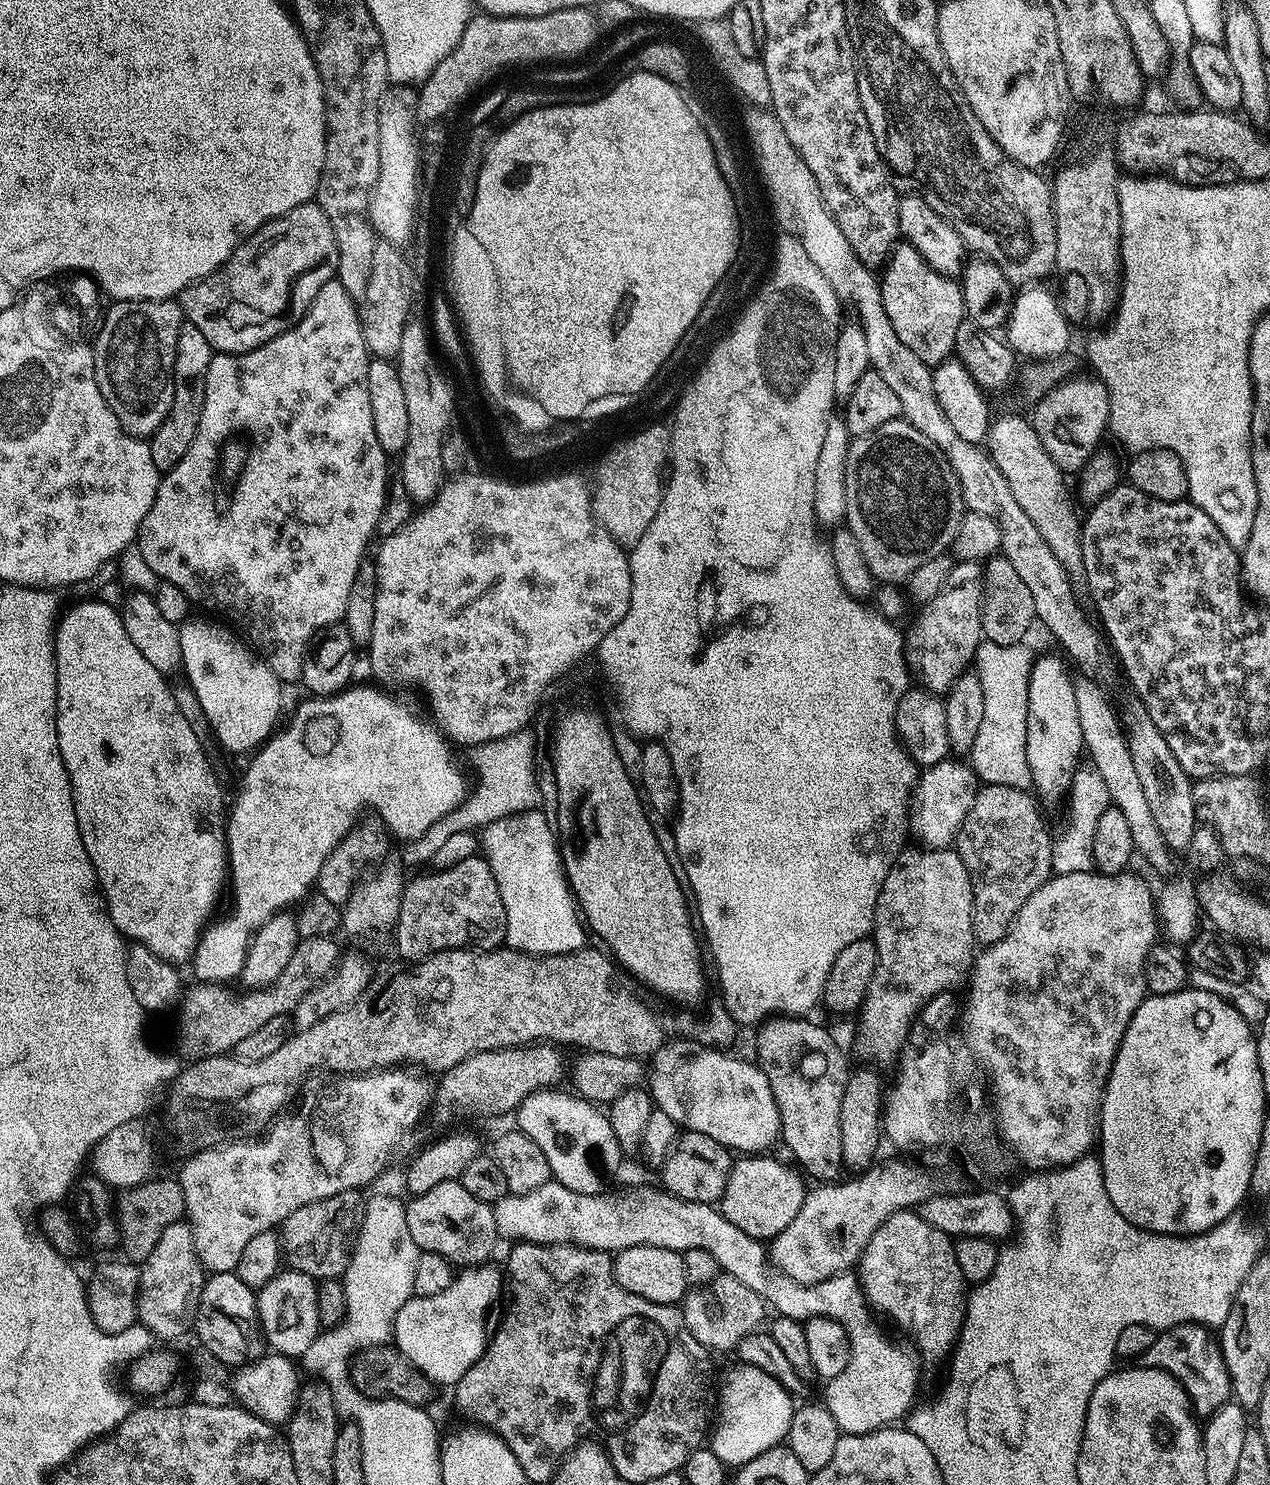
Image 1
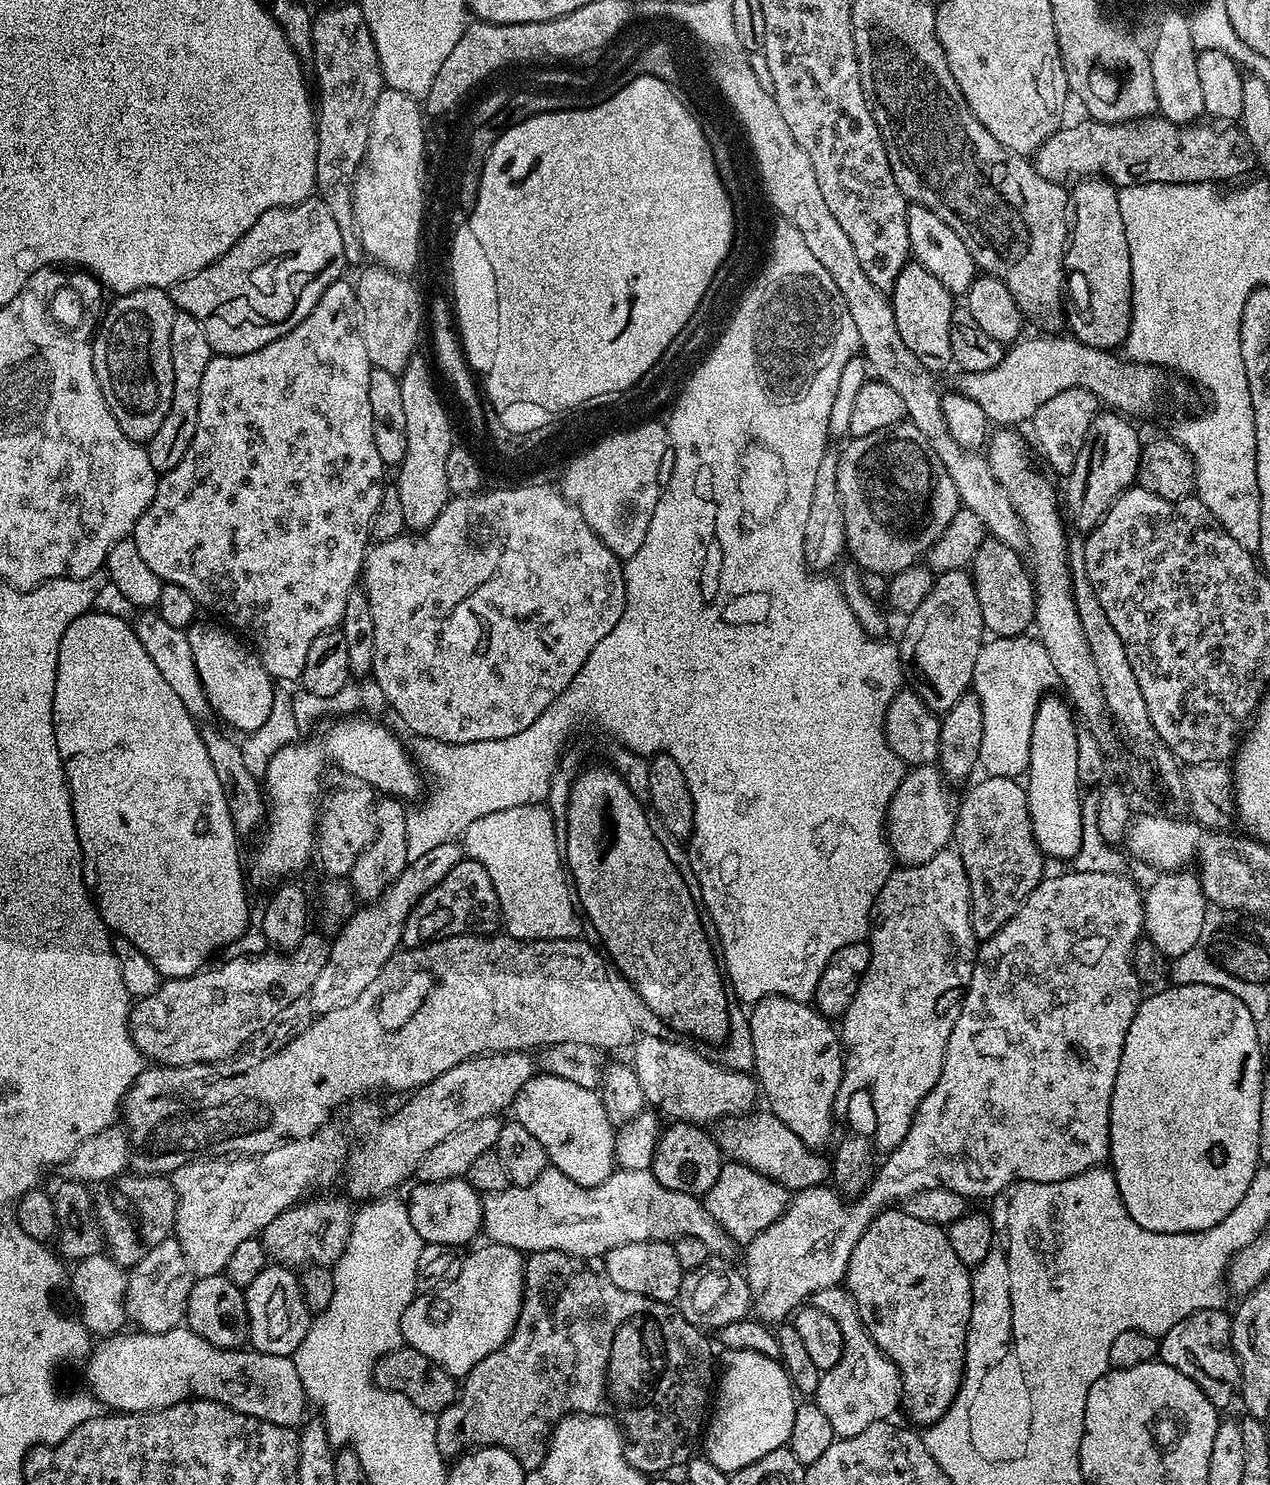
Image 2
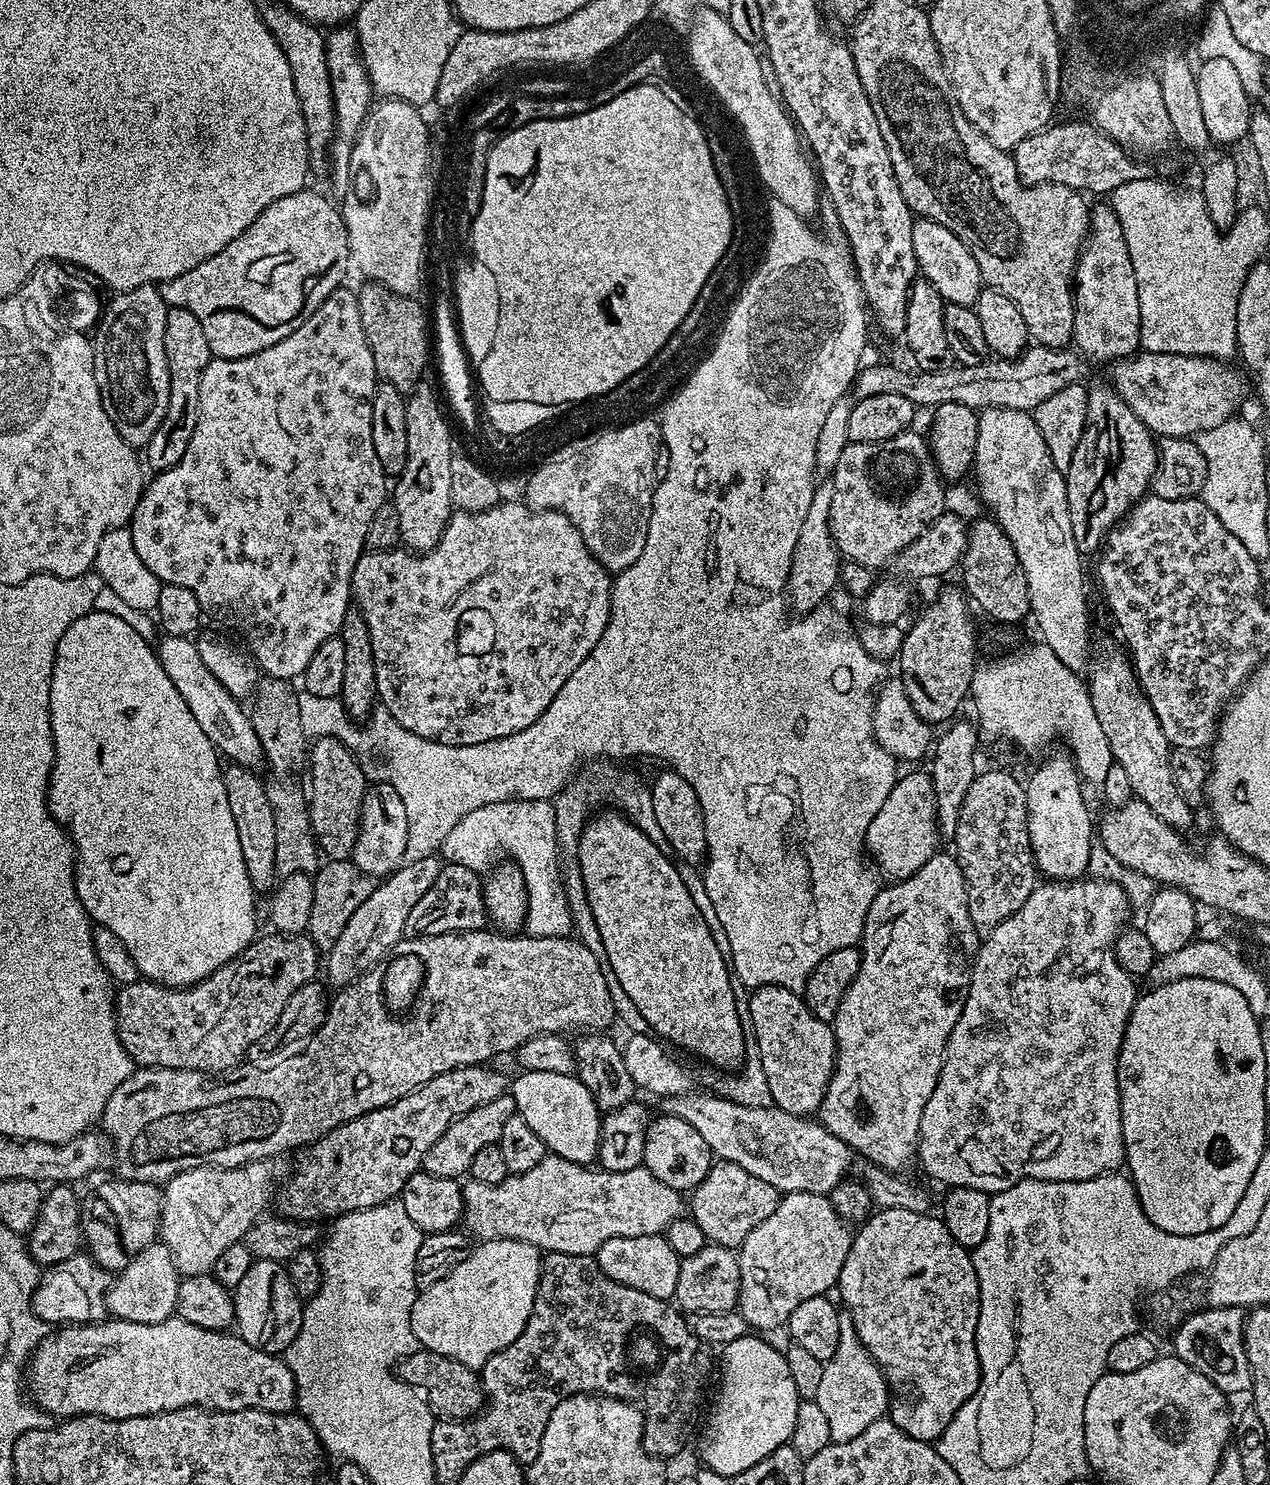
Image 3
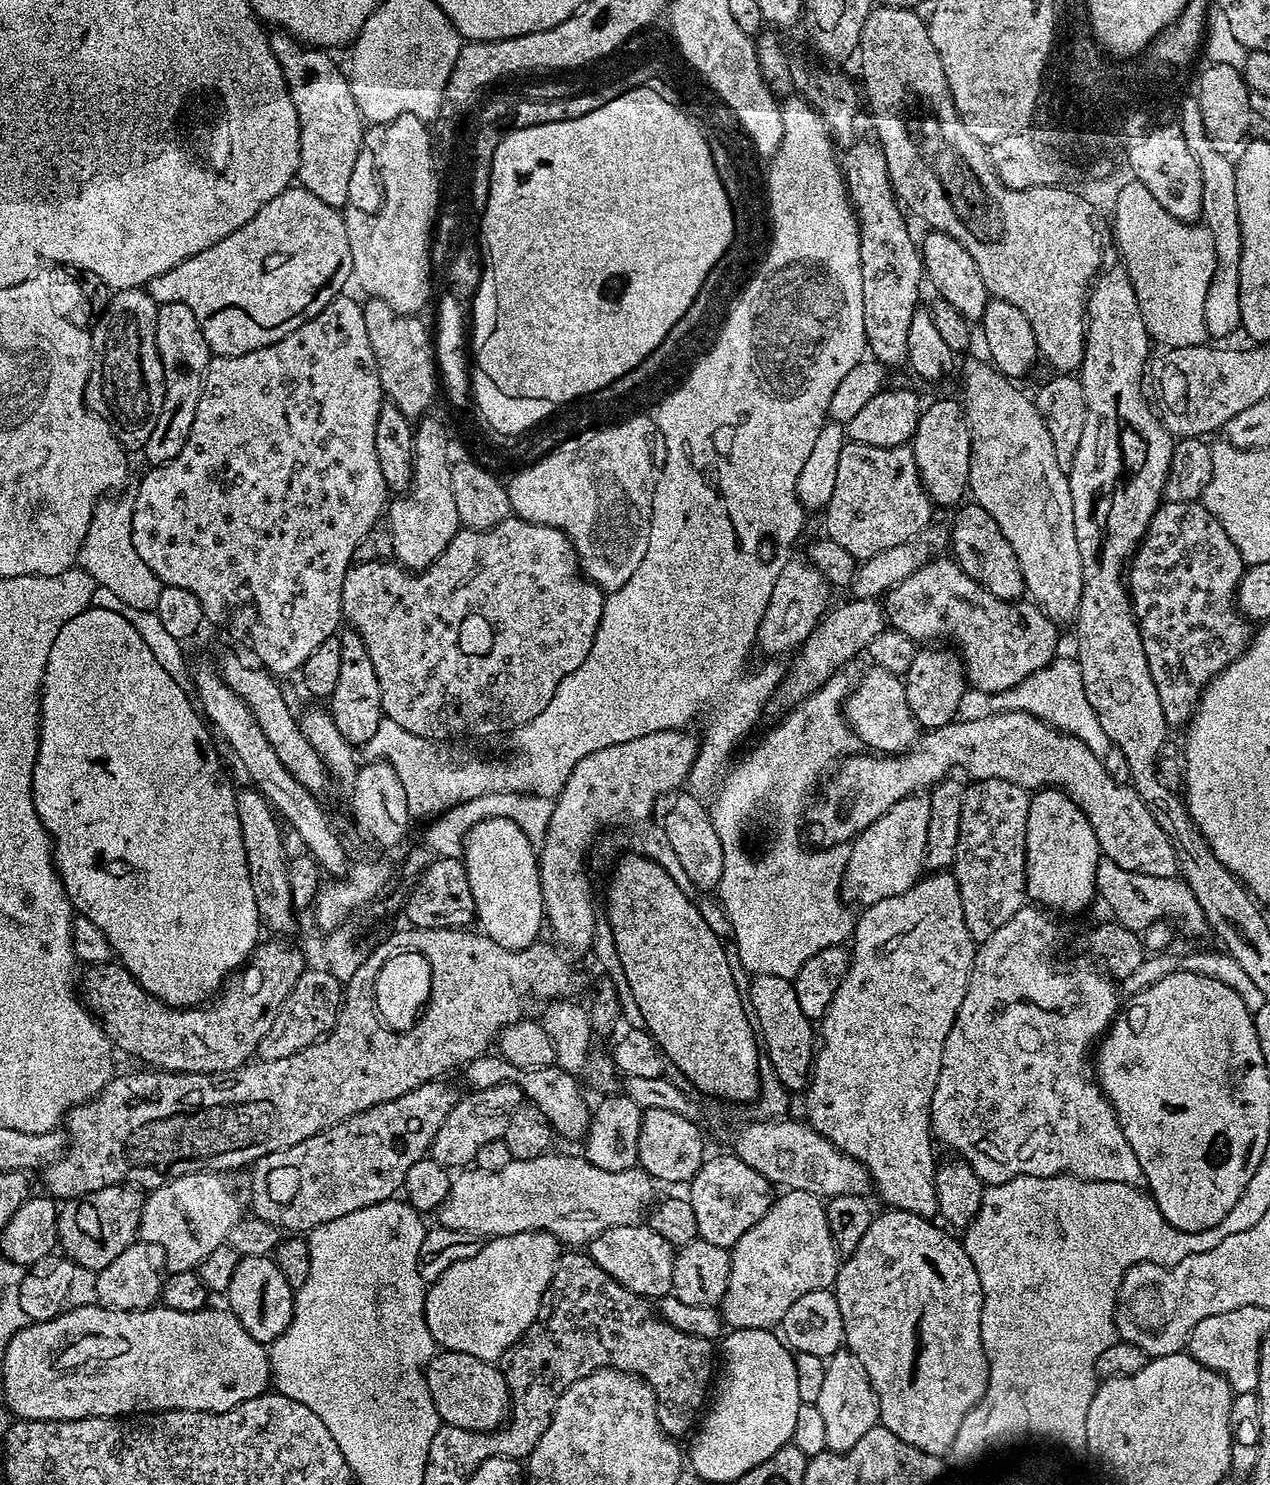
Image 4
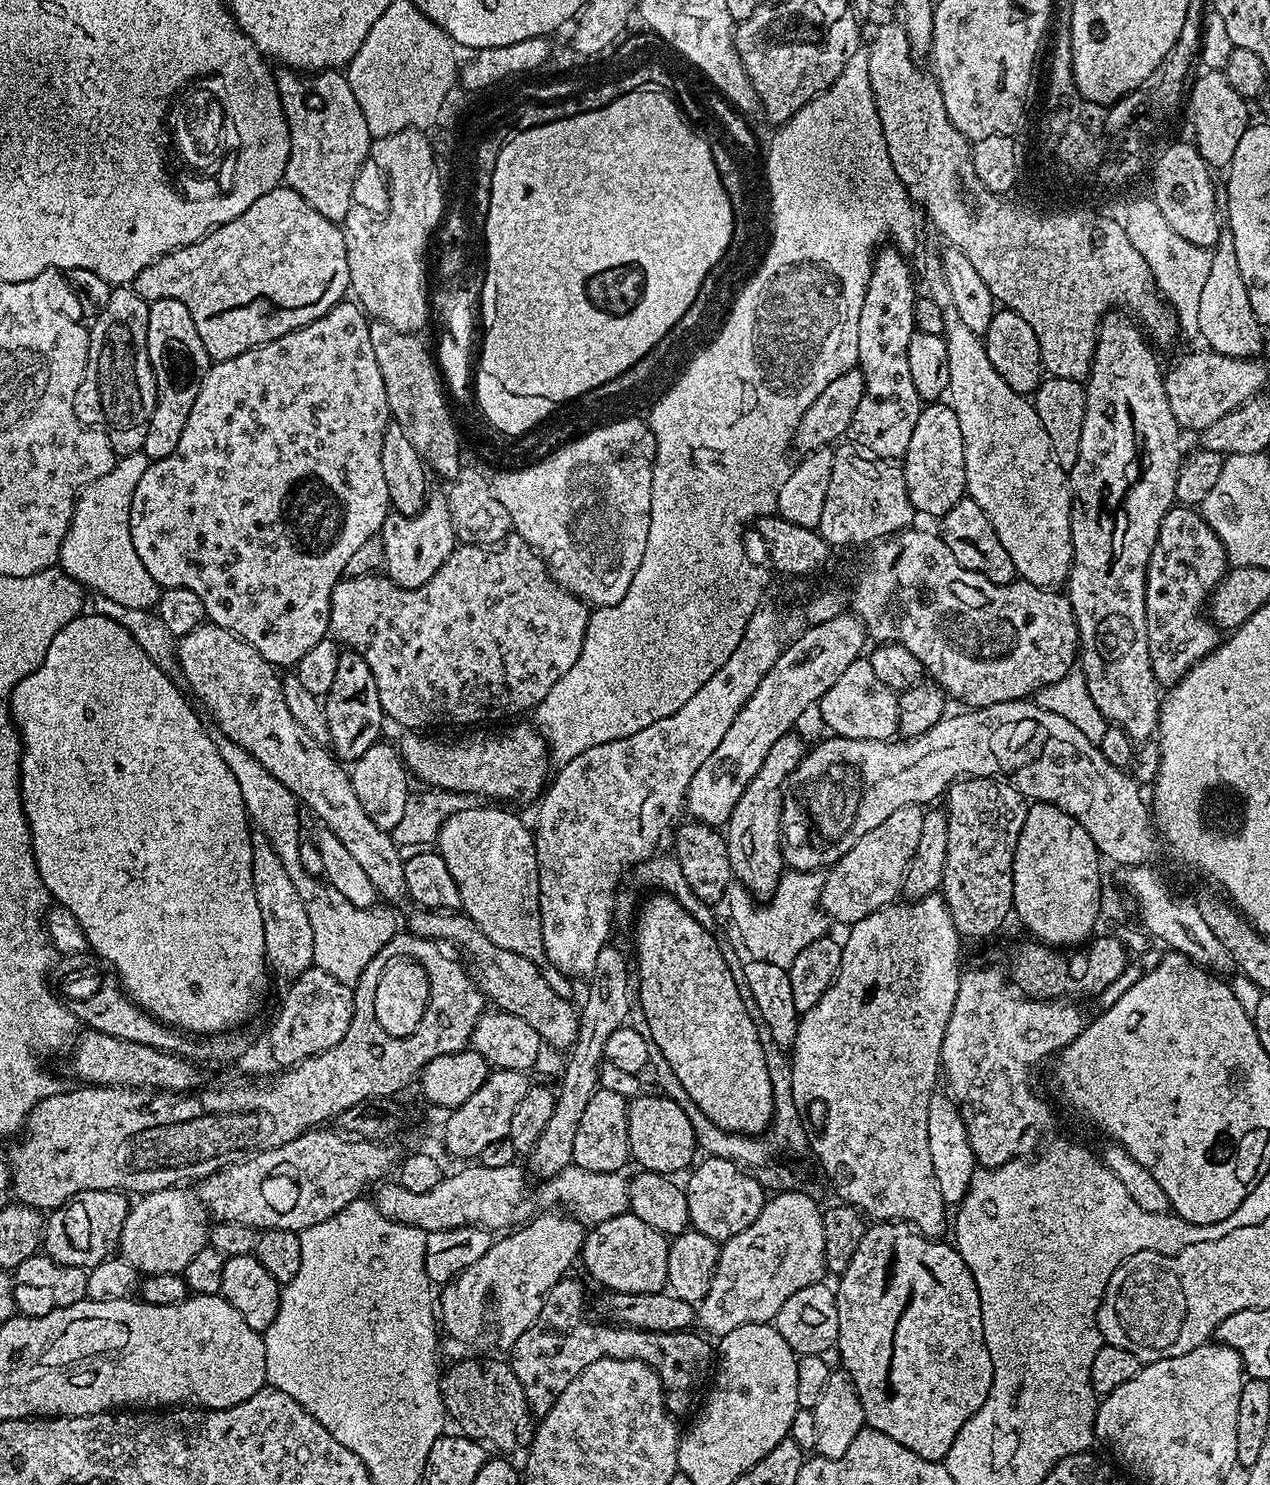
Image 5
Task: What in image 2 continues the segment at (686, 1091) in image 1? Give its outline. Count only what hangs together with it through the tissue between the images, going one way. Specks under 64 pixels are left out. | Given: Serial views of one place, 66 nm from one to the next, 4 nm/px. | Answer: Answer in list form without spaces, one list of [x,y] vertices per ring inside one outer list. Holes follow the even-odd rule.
[[[643,1035],[635,1041],[631,1049],[630,1067],[636,1071],[645,1101],[665,1117],[672,1116],[668,1118],[673,1121],[701,1126],[707,1125],[707,1120],[716,1122],[721,1118],[743,1116],[753,1111],[755,1104],[752,1103],[756,1096],[758,1100],[757,1081],[747,1071],[736,1071],[720,1062],[715,1064],[710,1057],[703,1056],[691,1046],[696,1047],[676,1038],[663,1040]]]

